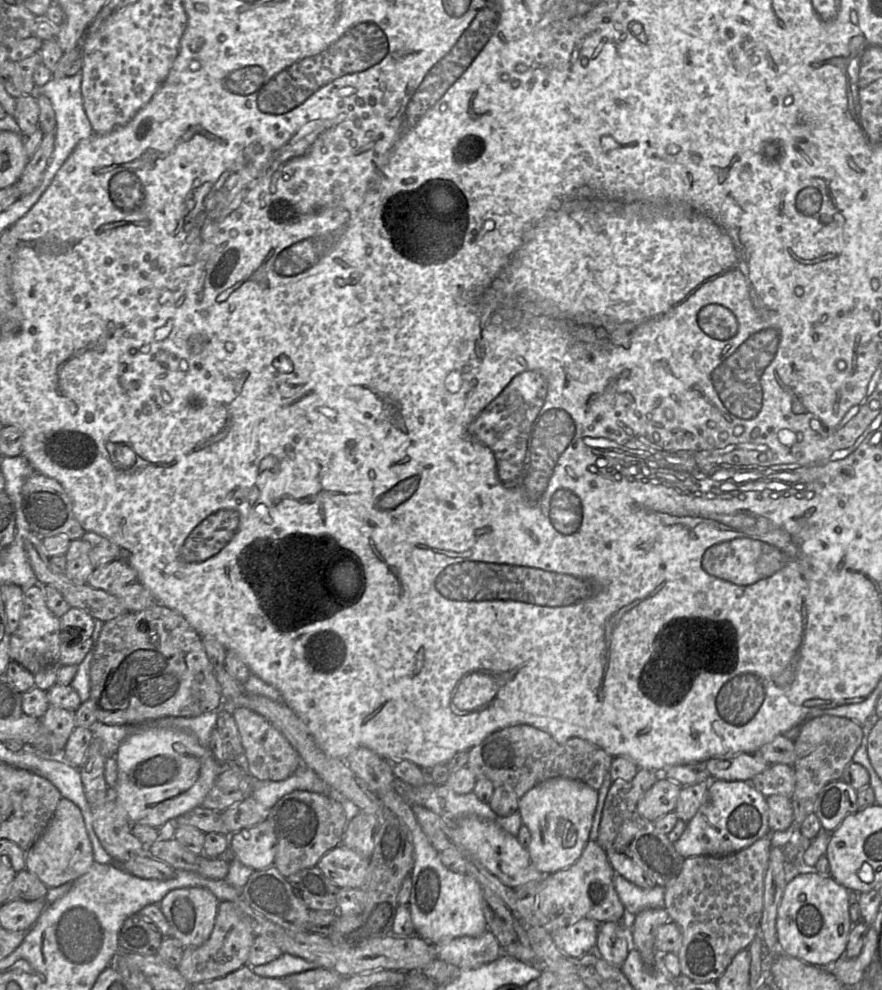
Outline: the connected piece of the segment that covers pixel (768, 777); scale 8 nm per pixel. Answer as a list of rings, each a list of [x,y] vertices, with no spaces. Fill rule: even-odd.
[[[775,763],[754,776],[750,783],[765,797],[783,795],[790,799],[795,789],[796,777],[792,766]]]

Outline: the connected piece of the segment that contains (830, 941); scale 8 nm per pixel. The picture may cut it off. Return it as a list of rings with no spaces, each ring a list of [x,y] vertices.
[[[798,866],[786,884],[777,912],[776,929],[781,951],[816,966],[835,963],[847,947],[852,922],[849,891],[832,876],[823,876],[814,868]]]

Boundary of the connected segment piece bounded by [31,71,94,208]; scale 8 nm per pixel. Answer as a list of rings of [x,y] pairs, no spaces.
[[[82,71],[74,76],[66,76],[61,79],[50,79],[45,85],[36,89],[35,95],[44,95],[49,98],[56,117],[55,142],[52,157],[43,173],[43,180],[46,183],[42,193],[31,205],[31,208],[40,199],[46,189],[52,183],[56,173],[62,167],[64,162],[76,148],[76,146],[83,140],[89,138],[94,134],[91,123],[86,115],[83,97],[81,92]]]

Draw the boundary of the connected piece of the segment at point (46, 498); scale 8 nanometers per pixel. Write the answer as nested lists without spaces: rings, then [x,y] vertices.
[[[34,472],[22,486],[21,495],[22,510],[30,529],[41,538],[64,535],[73,541],[84,536],[86,531],[74,516],[71,498],[57,480]]]

